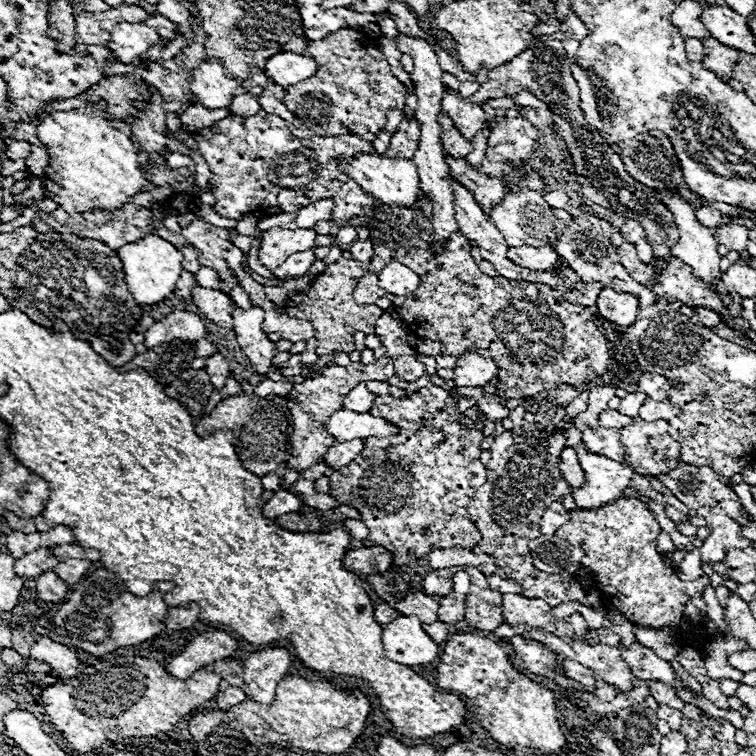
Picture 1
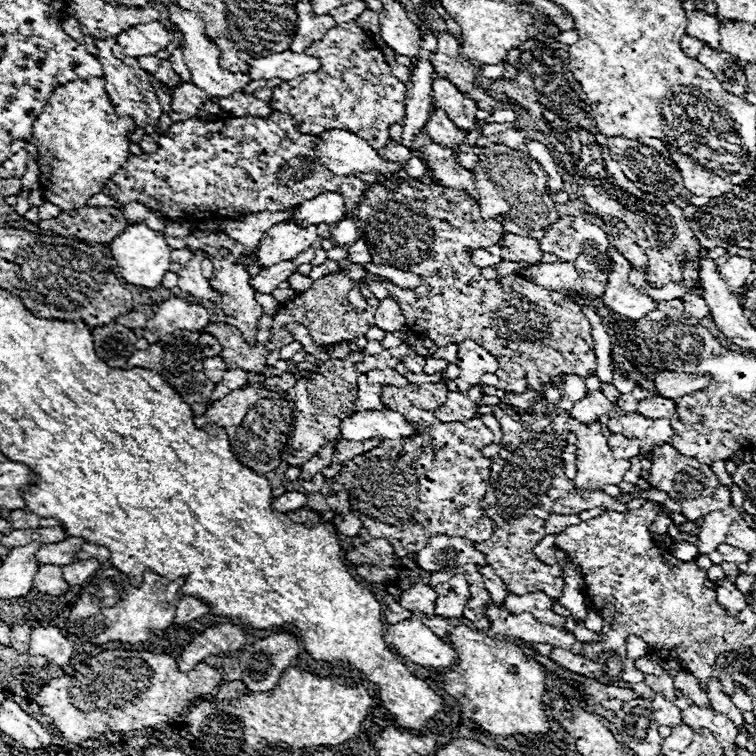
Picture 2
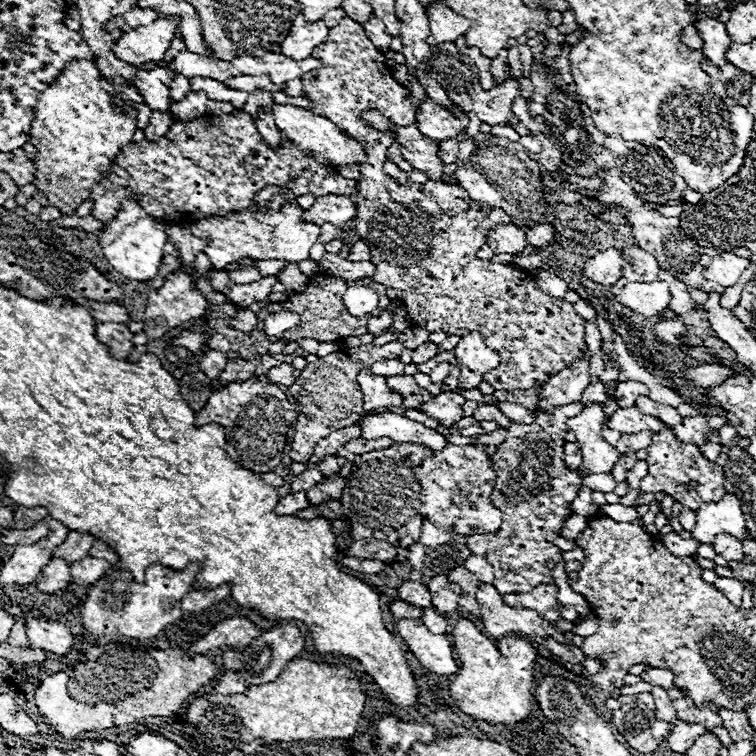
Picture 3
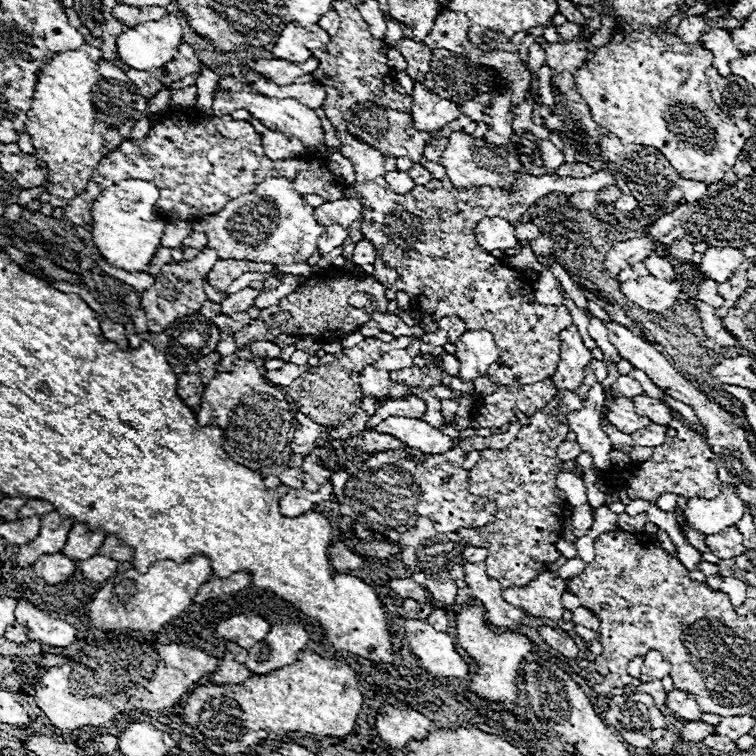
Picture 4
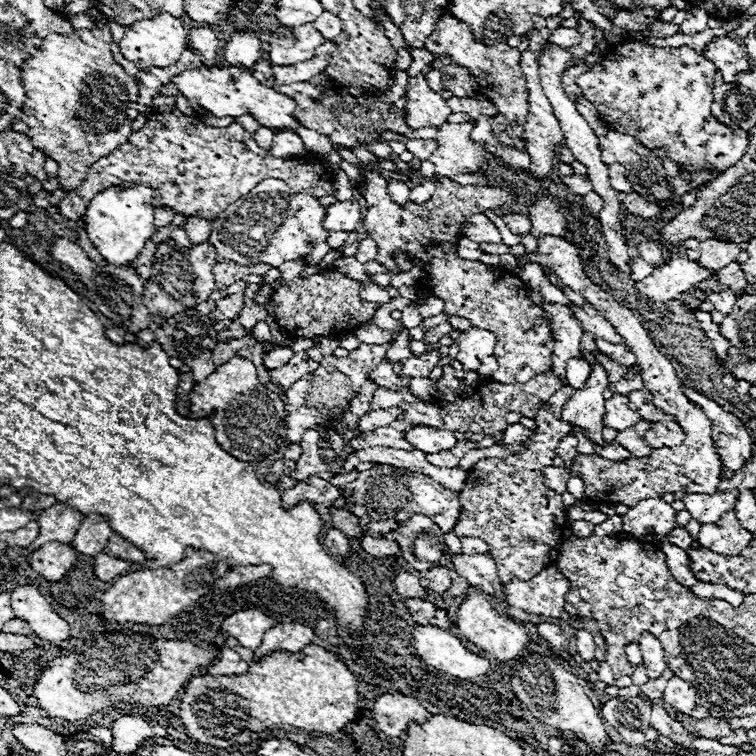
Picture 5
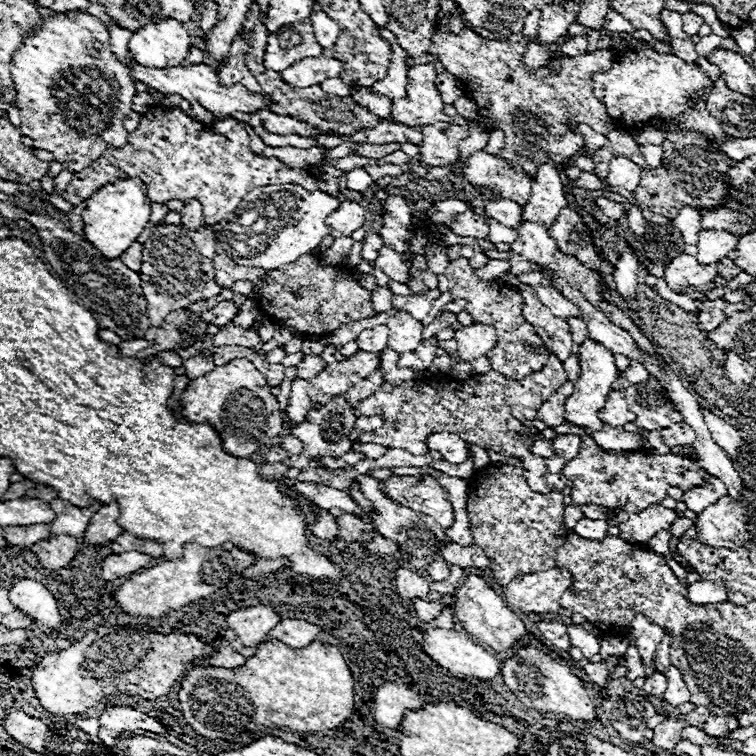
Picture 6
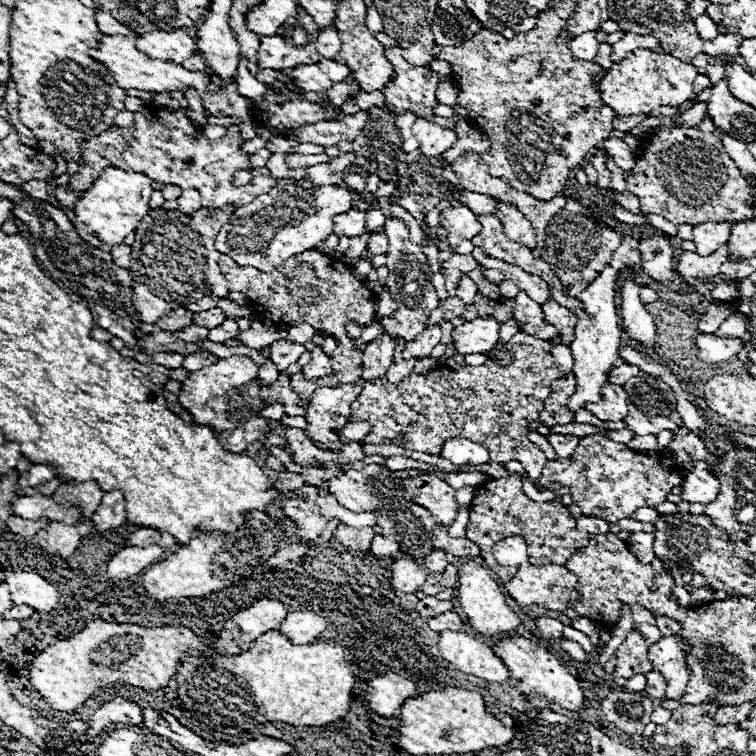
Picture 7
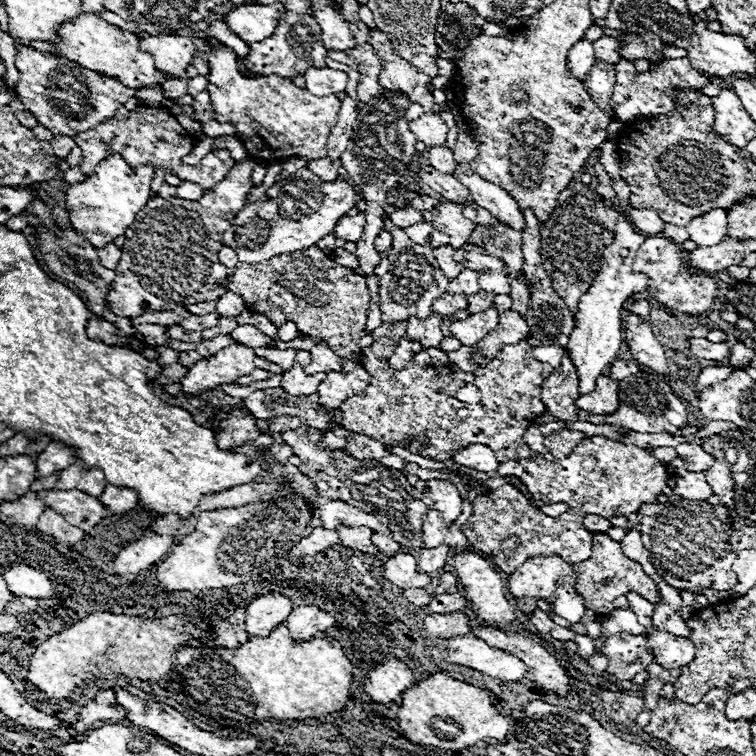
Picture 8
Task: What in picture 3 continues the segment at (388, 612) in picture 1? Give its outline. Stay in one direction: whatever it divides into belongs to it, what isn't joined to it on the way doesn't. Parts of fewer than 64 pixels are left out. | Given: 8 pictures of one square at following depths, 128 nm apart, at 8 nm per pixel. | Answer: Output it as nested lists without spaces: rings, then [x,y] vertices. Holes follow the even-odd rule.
[[[402,600],[392,602],[390,610],[392,610],[392,616],[398,618],[398,620],[400,620],[400,618],[420,618],[420,616],[422,616],[422,608],[412,606],[412,604],[408,604],[408,602],[402,602]]]

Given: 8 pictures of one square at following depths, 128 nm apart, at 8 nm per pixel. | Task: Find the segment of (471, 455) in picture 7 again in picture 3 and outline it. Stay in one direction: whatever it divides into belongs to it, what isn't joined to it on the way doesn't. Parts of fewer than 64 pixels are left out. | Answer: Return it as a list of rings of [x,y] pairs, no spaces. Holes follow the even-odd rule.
[[[374,414],[374,416],[366,416],[362,420],[362,436],[368,440],[376,440],[382,436],[392,438],[394,442],[412,442],[412,444],[422,444],[434,452],[442,452],[448,446],[448,440],[438,434],[436,430],[414,422],[406,416],[398,416],[398,414]]]

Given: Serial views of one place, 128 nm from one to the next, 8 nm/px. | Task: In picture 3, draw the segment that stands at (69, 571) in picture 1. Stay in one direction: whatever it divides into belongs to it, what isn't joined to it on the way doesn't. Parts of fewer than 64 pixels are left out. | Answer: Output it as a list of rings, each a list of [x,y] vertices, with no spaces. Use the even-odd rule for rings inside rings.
[[[86,556],[86,558],[70,564],[72,582],[76,582],[76,584],[94,584],[98,578],[102,578],[110,570],[110,566],[112,564],[108,560]]]

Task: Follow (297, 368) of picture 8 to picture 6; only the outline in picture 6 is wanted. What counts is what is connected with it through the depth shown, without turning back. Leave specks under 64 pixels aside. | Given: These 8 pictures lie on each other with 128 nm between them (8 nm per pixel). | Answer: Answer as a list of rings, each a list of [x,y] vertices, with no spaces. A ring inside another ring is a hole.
[[[358,350],[358,354],[350,356],[348,360],[344,362],[332,362],[324,368],[324,372],[312,380],[292,380],[292,392],[290,392],[290,402],[288,402],[288,408],[286,408],[286,416],[288,420],[292,422],[292,426],[304,422],[306,418],[306,410],[308,406],[312,406],[314,402],[326,402],[328,398],[334,398],[336,394],[346,394],[360,378],[366,378],[376,366],[378,366],[378,354],[374,352],[362,352]]]

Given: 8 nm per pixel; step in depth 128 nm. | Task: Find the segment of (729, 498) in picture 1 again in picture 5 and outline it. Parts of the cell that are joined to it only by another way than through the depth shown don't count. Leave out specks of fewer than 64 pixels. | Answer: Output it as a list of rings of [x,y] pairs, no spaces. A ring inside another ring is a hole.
[[[546,234],[538,238],[538,250],[534,254],[526,252],[524,256],[528,256],[530,262],[540,264],[542,268],[554,270],[554,274],[562,280],[562,284],[566,284],[574,292],[580,292],[586,298],[586,302],[590,302],[616,328],[616,332],[624,338],[624,344],[636,354],[638,366],[642,368],[644,386],[656,398],[656,406],[676,416],[676,422],[686,432],[686,440],[679,446],[653,449],[652,454],[646,458],[628,458],[622,462],[614,462],[614,460],[604,460],[598,454],[576,456],[574,464],[570,466],[570,476],[578,476],[584,480],[584,498],[594,502],[604,502],[604,504],[626,504],[632,508],[640,500],[648,500],[656,496],[662,498],[668,492],[716,494],[716,488],[720,482],[720,458],[710,438],[710,422],[700,410],[700,406],[696,406],[692,400],[686,398],[686,394],[682,392],[682,382],[676,376],[670,360],[666,360],[658,352],[656,344],[648,336],[648,330],[640,324],[640,320],[632,314],[632,310],[616,302],[608,292],[604,292],[586,276],[578,250],[572,244],[568,244],[564,238]]]

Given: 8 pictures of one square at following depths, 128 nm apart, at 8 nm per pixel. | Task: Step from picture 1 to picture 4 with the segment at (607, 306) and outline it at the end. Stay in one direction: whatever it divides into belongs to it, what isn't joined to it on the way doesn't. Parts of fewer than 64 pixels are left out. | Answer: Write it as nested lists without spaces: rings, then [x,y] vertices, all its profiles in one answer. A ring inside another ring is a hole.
[[[680,274],[674,276],[674,280],[660,280],[656,276],[644,276],[638,280],[628,280],[622,282],[620,290],[622,294],[638,304],[640,308],[648,312],[660,312],[670,308],[678,294],[684,288],[684,278]]]

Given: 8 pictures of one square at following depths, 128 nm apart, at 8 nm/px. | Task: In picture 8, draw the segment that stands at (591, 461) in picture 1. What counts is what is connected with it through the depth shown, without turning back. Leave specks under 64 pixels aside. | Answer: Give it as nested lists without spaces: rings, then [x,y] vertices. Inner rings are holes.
[[[620,212],[616,230],[614,230],[614,242],[608,244],[606,250],[602,252],[602,264],[600,264],[596,282],[590,286],[588,294],[584,294],[584,298],[580,298],[578,316],[576,316],[578,328],[572,330],[570,342],[566,346],[570,350],[570,358],[576,366],[578,378],[580,378],[580,394],[588,394],[594,390],[596,378],[602,374],[602,370],[606,370],[612,364],[618,348],[624,342],[624,326],[622,326],[624,304],[634,294],[644,294],[648,290],[646,274],[632,272],[632,264],[634,264],[634,258],[636,258],[642,242],[644,242],[644,236],[636,234],[632,224],[628,222],[626,214]]]

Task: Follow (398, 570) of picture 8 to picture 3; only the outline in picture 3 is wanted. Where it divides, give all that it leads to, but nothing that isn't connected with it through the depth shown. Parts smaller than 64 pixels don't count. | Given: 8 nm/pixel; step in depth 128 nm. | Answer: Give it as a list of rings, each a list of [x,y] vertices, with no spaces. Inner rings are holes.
[[[412,580],[404,582],[398,588],[398,598],[404,600],[404,602],[412,602],[414,606],[422,606],[422,608],[432,606],[430,592],[428,592],[428,588],[422,582],[412,582]]]

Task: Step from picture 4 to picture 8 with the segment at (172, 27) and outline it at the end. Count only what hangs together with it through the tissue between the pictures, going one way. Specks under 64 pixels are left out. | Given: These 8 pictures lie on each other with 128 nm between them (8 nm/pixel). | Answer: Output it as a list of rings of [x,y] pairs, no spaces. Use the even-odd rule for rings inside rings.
[[[146,36],[140,38],[140,50],[154,56],[156,68],[168,78],[186,76],[186,68],[192,64],[196,46],[186,36]]]

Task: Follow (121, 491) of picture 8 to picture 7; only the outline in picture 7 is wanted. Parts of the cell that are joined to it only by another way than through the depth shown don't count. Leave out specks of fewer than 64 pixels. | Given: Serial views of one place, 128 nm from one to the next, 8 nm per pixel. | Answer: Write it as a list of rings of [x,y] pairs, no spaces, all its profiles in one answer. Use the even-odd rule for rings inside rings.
[[[112,490],[112,492],[104,492],[100,506],[96,508],[94,516],[92,516],[94,528],[96,530],[112,530],[118,528],[120,524],[126,522],[126,500],[124,494],[120,490]]]

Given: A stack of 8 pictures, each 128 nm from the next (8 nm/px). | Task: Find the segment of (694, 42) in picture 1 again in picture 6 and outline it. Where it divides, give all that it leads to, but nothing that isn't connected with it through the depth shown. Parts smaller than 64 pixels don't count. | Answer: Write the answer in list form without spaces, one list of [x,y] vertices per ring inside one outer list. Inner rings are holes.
[[[684,12],[684,14],[682,14],[682,22],[684,22],[684,32],[686,32],[688,36],[696,36],[698,30],[700,30],[700,26],[704,24],[702,16],[698,16],[698,14],[694,14],[694,12]]]

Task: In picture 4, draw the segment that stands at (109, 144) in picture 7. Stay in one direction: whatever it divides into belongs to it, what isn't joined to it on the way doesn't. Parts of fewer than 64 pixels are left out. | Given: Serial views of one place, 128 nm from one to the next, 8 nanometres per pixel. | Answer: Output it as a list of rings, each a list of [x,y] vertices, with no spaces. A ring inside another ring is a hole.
[[[184,112],[164,114],[144,138],[122,142],[120,148],[112,150],[112,154],[108,154],[102,162],[118,162],[118,166],[122,166],[128,178],[154,182],[160,190],[156,212],[166,220],[198,220],[202,216],[216,214],[226,206],[228,200],[252,192],[256,184],[260,184],[268,176],[282,176],[292,180],[296,184],[296,192],[302,196],[316,194],[322,196],[324,200],[336,200],[346,196],[346,186],[336,180],[336,176],[330,172],[324,162],[318,164],[310,161],[310,158],[288,158],[288,160],[274,162],[262,152],[260,136],[252,128],[252,124],[244,120],[234,120],[232,116],[210,120],[210,118],[190,118]],[[94,170],[92,182],[88,182],[88,186],[68,202],[68,206],[64,208],[64,218],[70,220],[76,226],[84,226],[92,222],[92,202],[96,200],[98,194],[104,192],[104,188],[108,188],[110,184],[114,184],[110,178],[102,176],[98,170]]]

